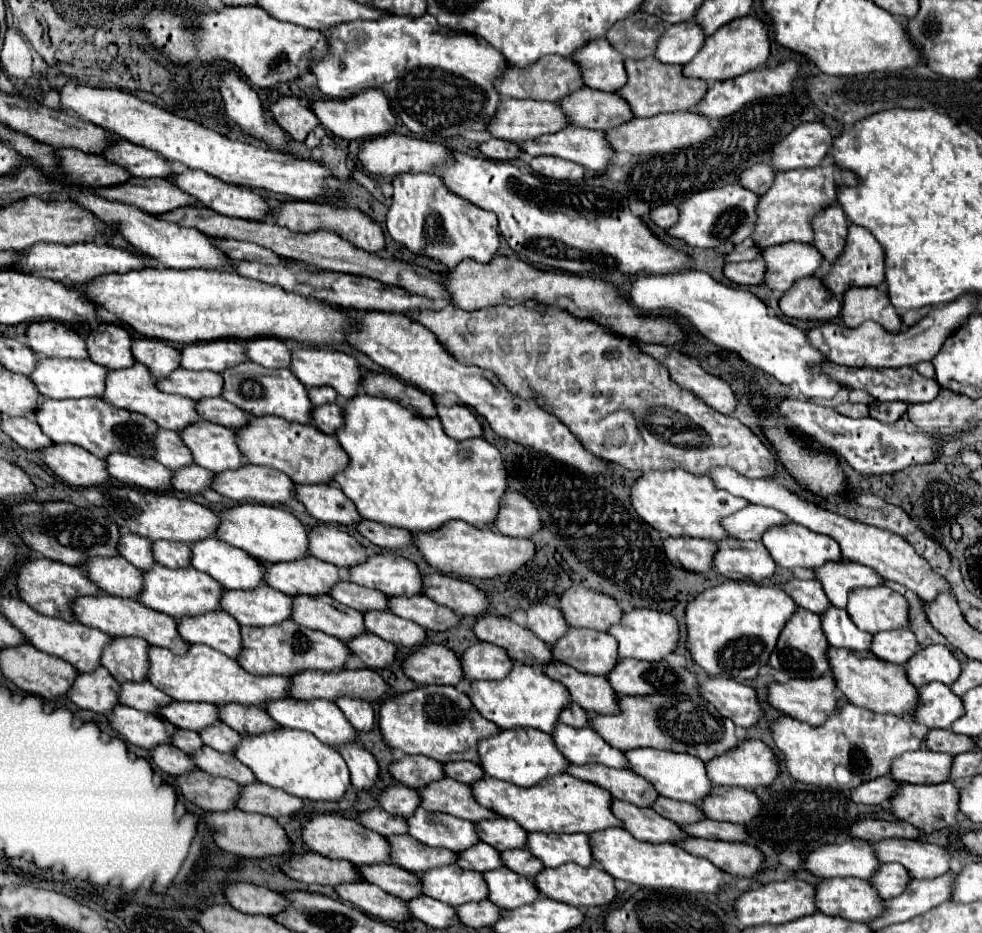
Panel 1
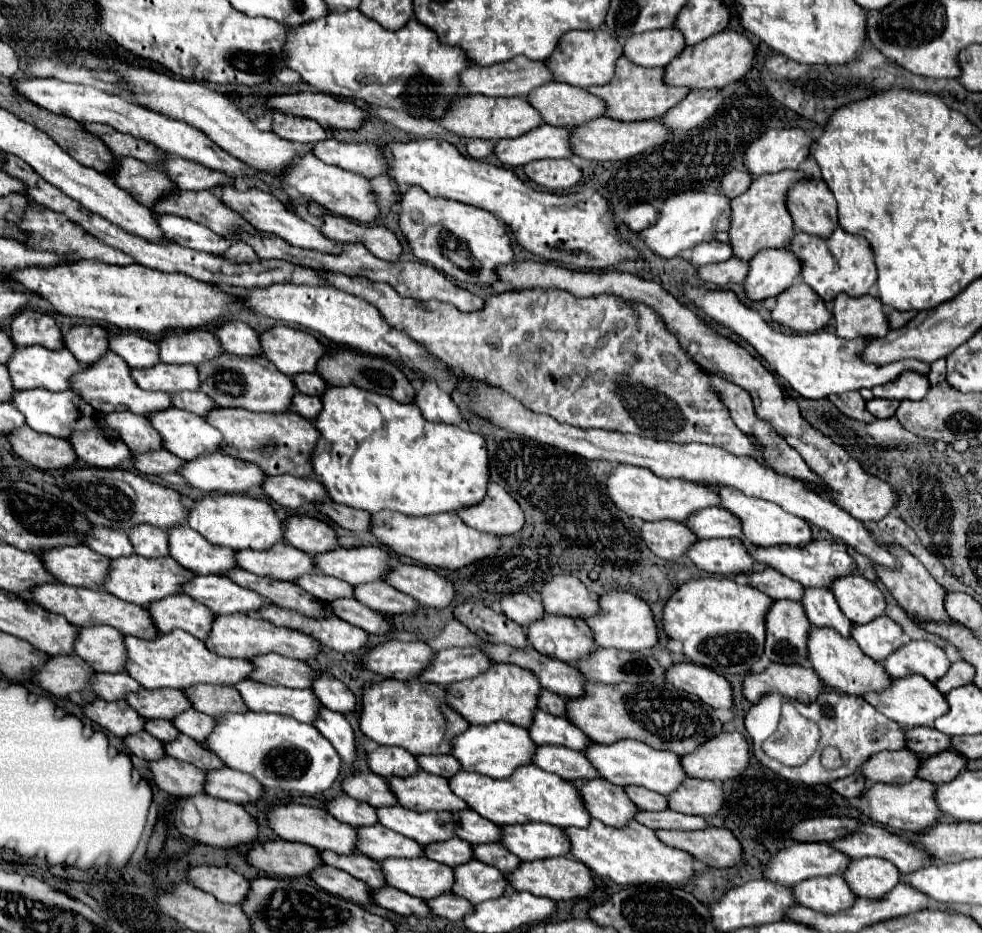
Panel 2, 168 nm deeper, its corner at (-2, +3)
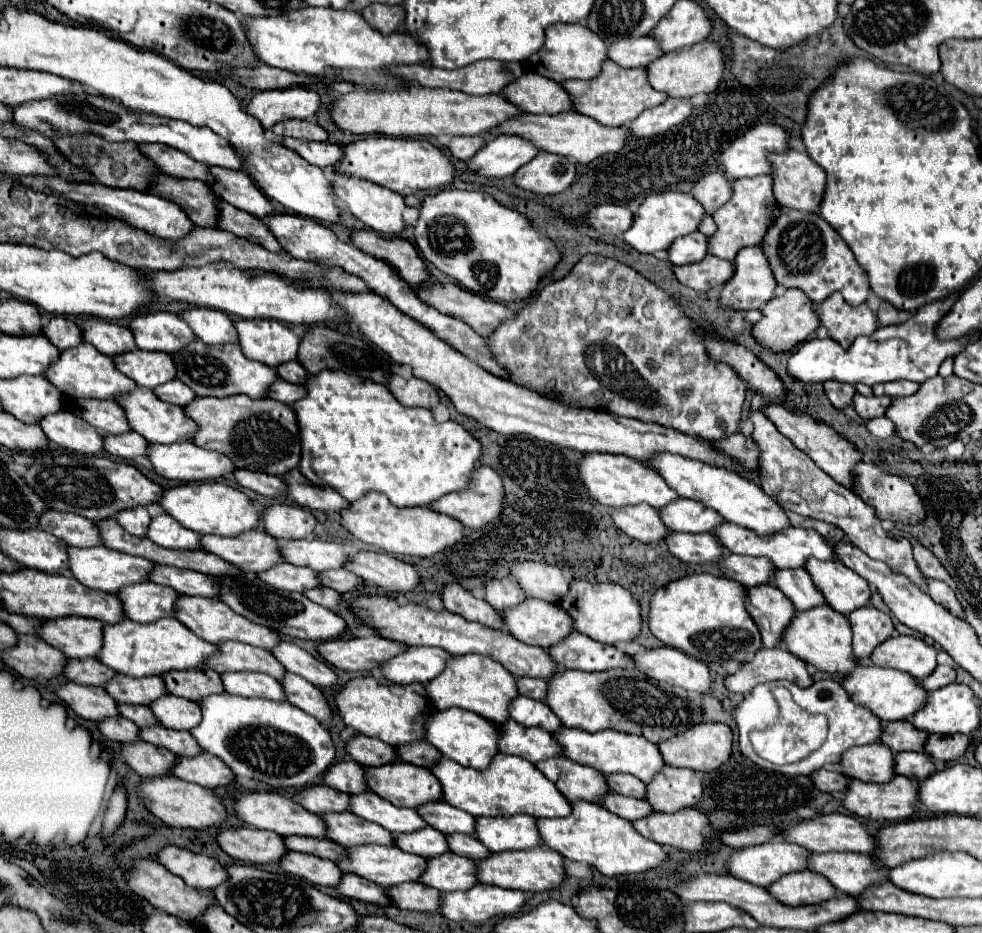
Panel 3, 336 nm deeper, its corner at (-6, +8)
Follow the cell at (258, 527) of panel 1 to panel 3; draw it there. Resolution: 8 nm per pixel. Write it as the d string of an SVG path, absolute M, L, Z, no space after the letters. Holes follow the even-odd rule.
M191 482L173 490L165 490L165 496L159 504L185 528L195 530L199 534L239 536L243 532L255 530L261 522L261 512L255 510L247 494L223 482Z

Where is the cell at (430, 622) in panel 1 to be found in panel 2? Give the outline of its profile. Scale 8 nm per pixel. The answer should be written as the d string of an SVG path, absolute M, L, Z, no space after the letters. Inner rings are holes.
M383 581L353 585L353 599L379 613L411 613L419 607L413 597L407 597Z

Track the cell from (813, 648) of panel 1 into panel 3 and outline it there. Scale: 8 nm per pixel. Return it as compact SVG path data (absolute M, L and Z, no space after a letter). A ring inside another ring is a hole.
M773 584L747 590L747 610L757 622L767 648L777 648L783 644L785 630L795 616L795 608L789 598Z

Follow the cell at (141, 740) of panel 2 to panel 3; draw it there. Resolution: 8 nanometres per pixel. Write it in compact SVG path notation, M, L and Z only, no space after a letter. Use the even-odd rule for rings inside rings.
M115 718L115 720L103 720L99 722L99 730L103 732L105 738L121 742L121 744L133 744L141 740L141 730L137 724L125 718Z

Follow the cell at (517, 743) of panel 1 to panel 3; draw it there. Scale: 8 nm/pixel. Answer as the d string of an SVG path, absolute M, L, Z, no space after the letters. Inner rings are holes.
M461 708L431 712L431 718L425 728L427 742L431 742L435 748L439 748L441 754L459 762L461 766L471 766L475 770L485 770L491 764L491 760L499 754L501 734L503 732L497 722L491 722L483 716L477 716L475 712L461 710Z

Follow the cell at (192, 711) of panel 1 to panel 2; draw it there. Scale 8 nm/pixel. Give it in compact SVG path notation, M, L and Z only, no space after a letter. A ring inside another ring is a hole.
M141 689L141 693L127 693L125 701L147 719L173 719L191 709L185 693L177 689Z

